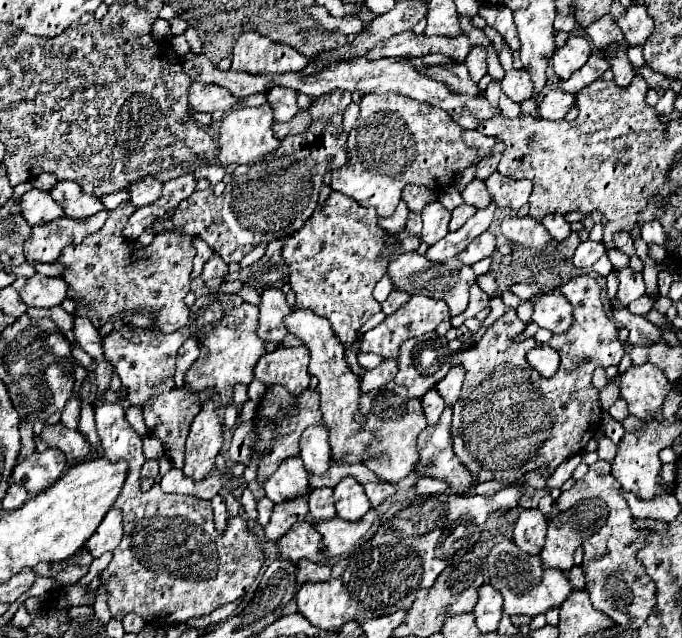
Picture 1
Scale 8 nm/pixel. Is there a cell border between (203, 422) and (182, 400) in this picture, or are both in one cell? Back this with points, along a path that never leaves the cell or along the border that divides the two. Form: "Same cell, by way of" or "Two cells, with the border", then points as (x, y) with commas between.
Two cells, with the border (183, 470), (185, 444), (192, 421), (200, 412), (203, 400)

